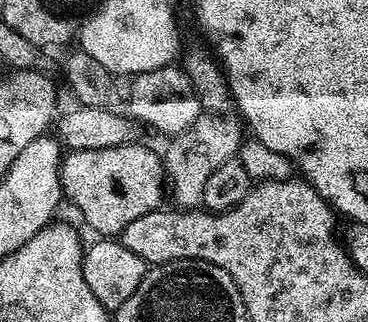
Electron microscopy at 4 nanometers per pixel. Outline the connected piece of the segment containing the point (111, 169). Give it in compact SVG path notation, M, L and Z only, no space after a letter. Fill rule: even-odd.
M144 142L123 144L106 150L68 152L60 161L60 186L63 195L76 203L81 218L96 234L104 238L116 238L123 228L134 222L134 218L142 218L142 214L150 214L161 207L160 199L166 196L164 161L159 151L147 148Z

